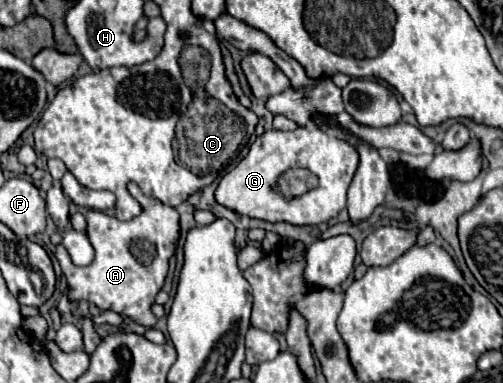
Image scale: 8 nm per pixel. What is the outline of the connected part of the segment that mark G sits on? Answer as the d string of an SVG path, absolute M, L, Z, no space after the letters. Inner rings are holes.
M310 124L298 126L294 132L266 130L262 136L254 140L246 158L242 158L240 164L220 180L216 200L222 206L250 218L260 218L268 222L290 222L300 226L322 224L338 216L340 210L346 208L346 190L352 182L356 168L358 168L358 152L336 132L320 130ZM276 180L280 190L276 188Z

